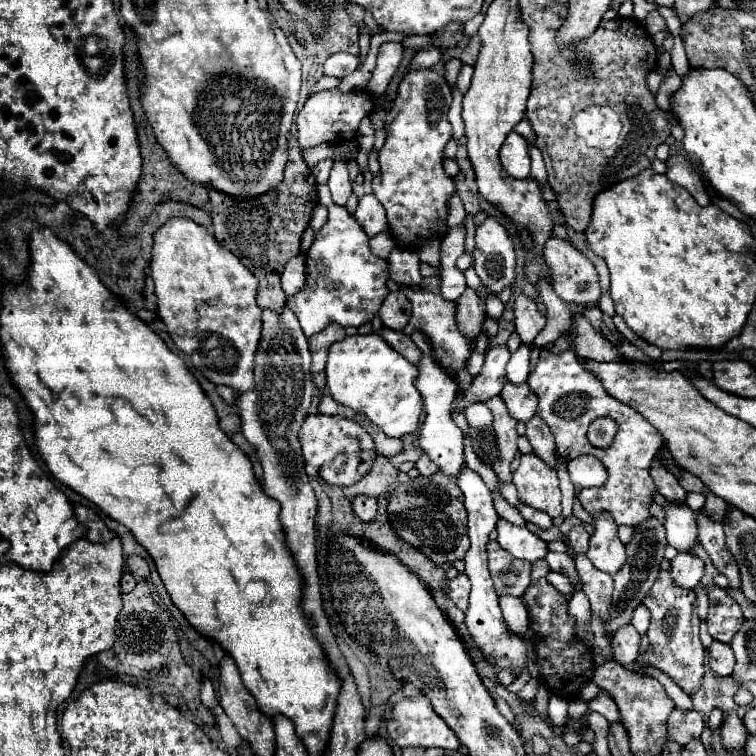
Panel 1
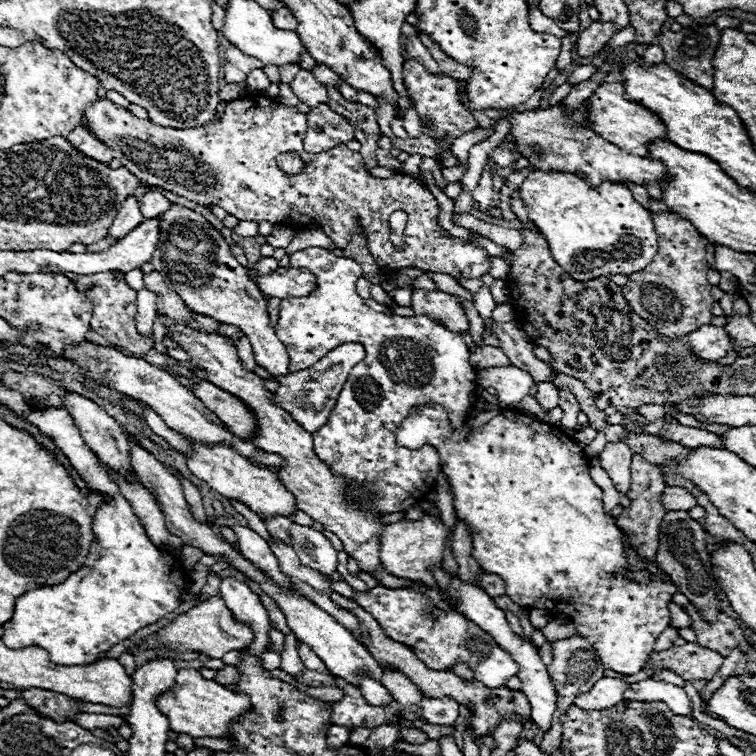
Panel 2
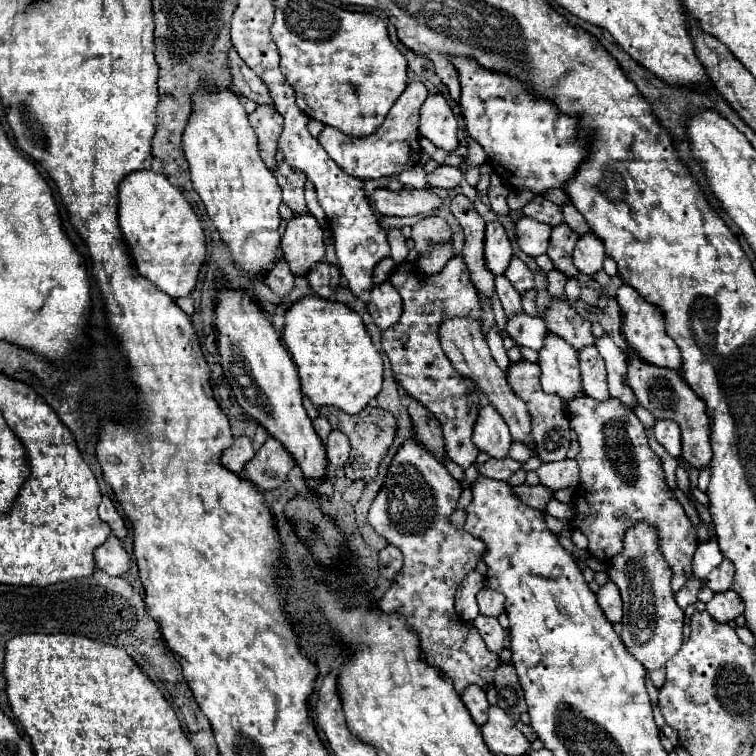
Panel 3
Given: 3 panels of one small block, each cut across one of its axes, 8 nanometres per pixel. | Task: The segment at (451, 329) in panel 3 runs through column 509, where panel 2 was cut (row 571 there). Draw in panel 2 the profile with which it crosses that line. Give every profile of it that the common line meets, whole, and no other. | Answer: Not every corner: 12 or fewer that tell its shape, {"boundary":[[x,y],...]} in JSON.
{"boundary":[[424,516],[386,526],[380,566],[436,586],[444,524]]}

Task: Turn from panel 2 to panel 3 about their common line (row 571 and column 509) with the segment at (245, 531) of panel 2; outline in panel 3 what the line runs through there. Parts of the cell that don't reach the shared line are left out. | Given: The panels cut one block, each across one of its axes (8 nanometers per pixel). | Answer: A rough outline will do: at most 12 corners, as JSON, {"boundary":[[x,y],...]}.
{"boundary":[[512,256],[504,276],[520,292],[534,288],[534,274]]}

